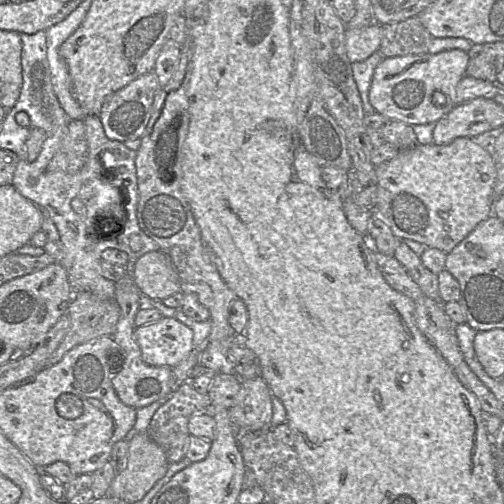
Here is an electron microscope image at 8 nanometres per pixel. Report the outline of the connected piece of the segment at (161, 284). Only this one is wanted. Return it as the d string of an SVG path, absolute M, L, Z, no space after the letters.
M161 249L145 253L134 265L133 280L142 295L162 301L181 291L176 268Z

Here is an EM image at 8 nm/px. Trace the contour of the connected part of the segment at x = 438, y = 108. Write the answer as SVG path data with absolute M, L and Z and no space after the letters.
M452 49L437 54L407 55L384 58L376 67L369 89L369 101L376 112L412 126L436 123L456 106L456 87L465 76L468 52Z

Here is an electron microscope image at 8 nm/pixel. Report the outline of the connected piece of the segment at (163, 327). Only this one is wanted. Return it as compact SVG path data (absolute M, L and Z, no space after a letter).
M163 317L134 330L142 360L149 366L173 369L194 350L193 331L176 318Z

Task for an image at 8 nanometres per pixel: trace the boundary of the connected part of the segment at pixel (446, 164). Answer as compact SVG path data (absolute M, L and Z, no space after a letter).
M457 137L445 145L434 143L399 151L396 157L375 167L377 202L374 210L399 239L411 239L426 247L450 252L475 226L493 214L496 168L490 154L470 137Z

